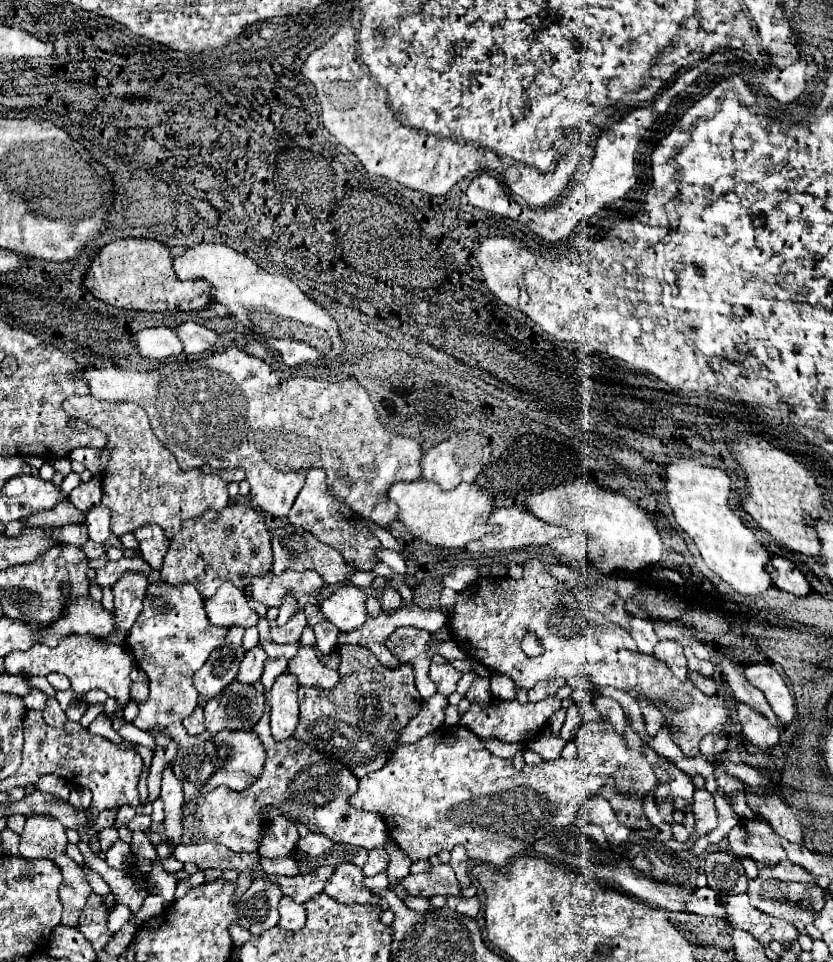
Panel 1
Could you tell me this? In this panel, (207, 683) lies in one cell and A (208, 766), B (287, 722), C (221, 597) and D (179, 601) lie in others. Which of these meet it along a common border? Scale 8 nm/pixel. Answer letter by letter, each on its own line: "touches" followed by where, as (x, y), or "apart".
A: apart
B: apart
C: touches (236, 625)
D: touches (203, 664)

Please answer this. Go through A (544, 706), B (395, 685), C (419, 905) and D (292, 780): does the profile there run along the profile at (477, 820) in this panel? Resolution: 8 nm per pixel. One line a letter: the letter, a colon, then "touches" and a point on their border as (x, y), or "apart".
A: touches (471, 731)
B: touches (374, 771)
C: apart
D: touches (354, 793)

